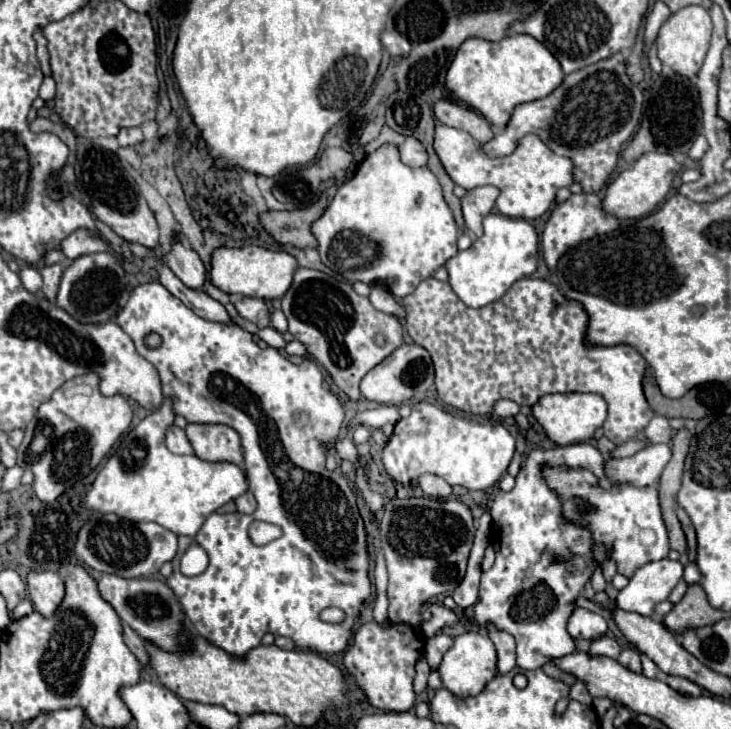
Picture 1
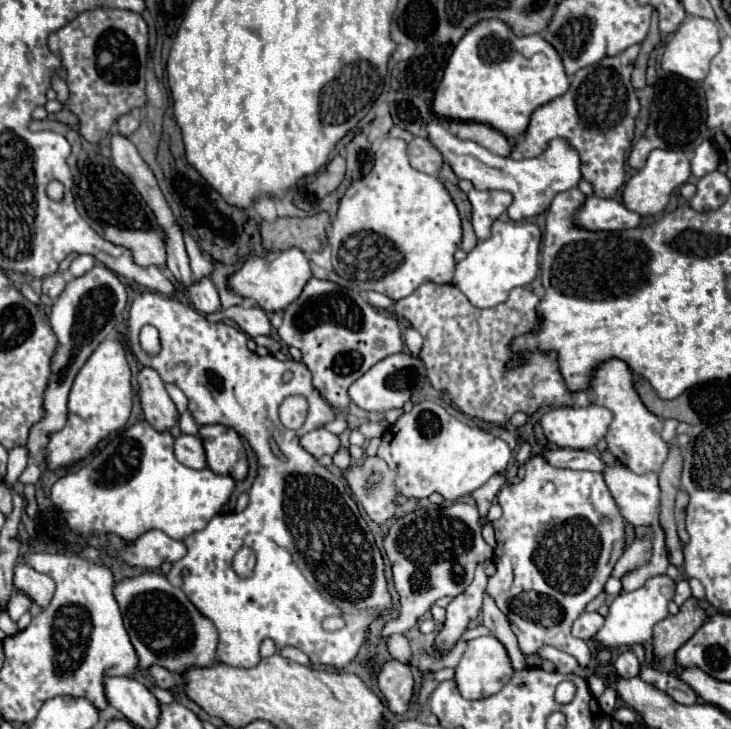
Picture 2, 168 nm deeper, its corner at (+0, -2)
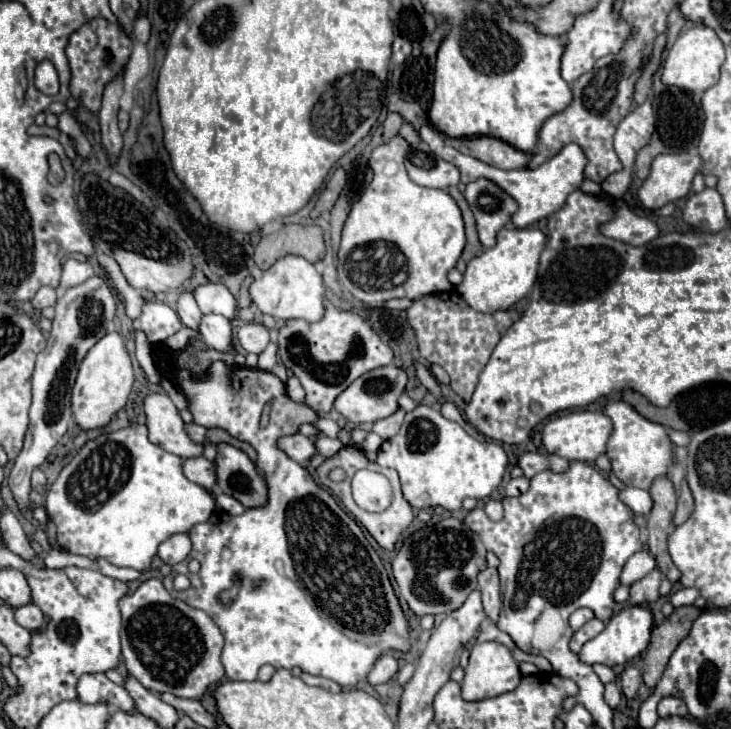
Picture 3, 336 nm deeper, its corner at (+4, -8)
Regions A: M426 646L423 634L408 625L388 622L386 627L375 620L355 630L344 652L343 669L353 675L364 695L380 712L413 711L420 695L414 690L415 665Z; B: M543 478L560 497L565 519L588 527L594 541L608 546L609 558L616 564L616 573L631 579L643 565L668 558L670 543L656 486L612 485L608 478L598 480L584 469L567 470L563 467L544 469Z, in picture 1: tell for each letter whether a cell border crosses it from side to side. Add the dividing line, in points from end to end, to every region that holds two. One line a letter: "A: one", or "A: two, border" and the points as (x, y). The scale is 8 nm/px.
A: one
B: one

